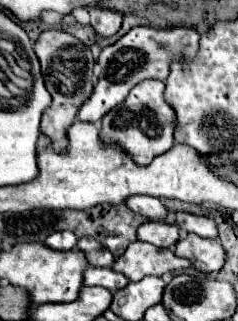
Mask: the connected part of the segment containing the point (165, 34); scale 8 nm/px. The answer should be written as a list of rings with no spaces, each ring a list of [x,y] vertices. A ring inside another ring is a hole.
[[[133,27],[127,35],[123,35],[117,43],[105,47],[99,57],[99,65],[103,67],[91,97],[79,107],[77,119],[85,123],[97,123],[105,113],[109,113],[115,105],[123,103],[131,87],[141,83],[143,79],[167,79],[169,63],[173,55],[195,55],[199,43],[199,33],[189,27],[179,29],[153,29],[153,27]]]

